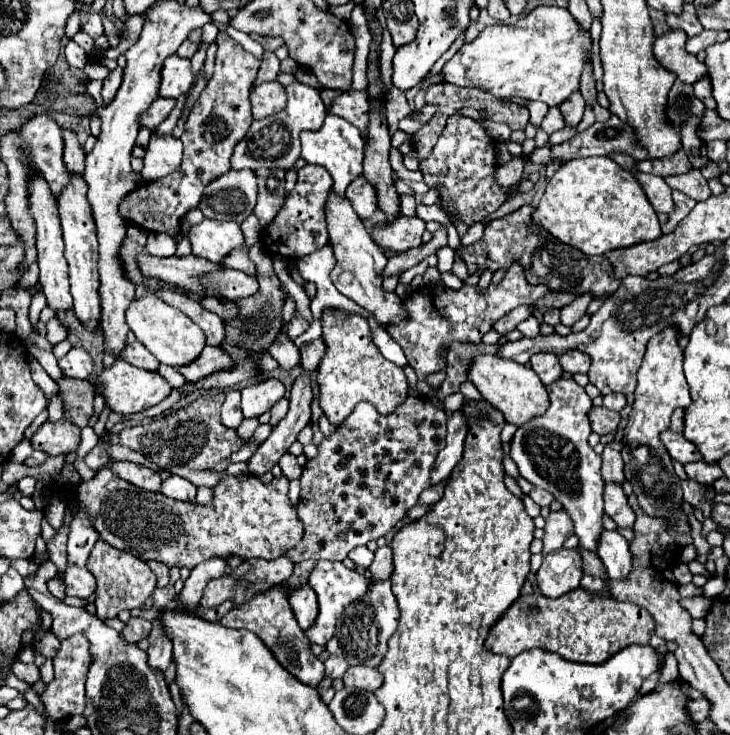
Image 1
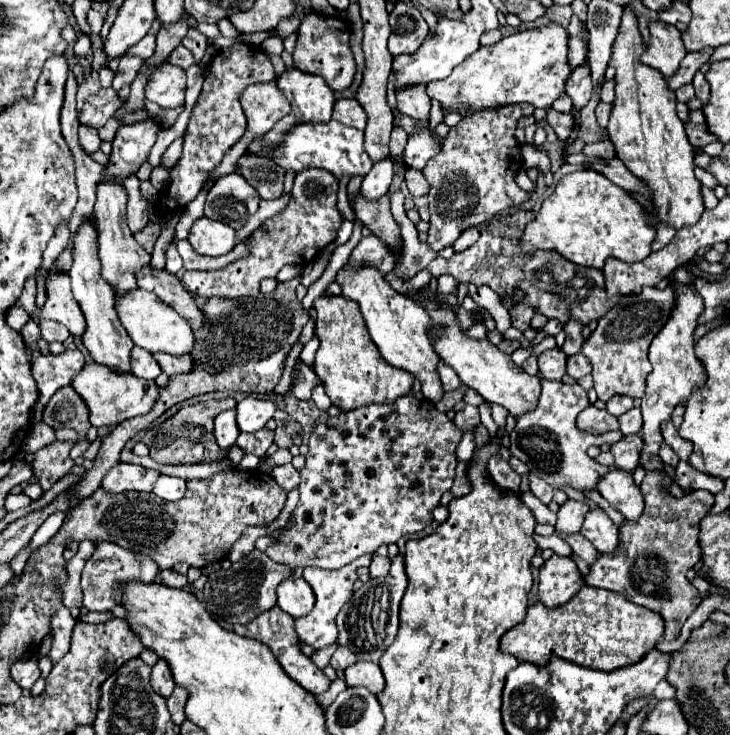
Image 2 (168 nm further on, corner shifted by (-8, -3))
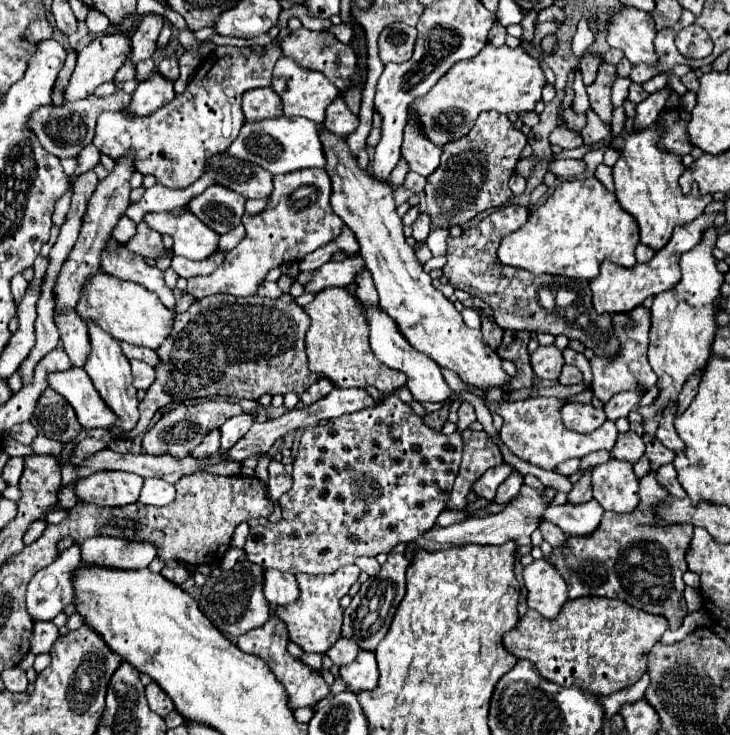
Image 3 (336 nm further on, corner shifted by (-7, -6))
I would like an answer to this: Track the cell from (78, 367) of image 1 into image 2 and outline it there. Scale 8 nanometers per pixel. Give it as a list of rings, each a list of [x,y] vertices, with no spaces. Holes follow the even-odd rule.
[[[66,349],[60,355],[46,355],[46,357],[38,357],[32,365],[32,373],[34,379],[38,383],[38,391],[40,391],[40,401],[38,405],[34,405],[34,421],[42,419],[42,411],[48,403],[48,399],[64,385],[70,385],[72,379],[84,369],[84,355],[74,349]]]

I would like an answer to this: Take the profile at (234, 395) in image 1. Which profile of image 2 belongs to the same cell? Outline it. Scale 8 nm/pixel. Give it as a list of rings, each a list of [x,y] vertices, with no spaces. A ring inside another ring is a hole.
[[[228,409],[224,413],[220,413],[214,421],[216,429],[214,429],[214,435],[216,435],[216,441],[218,445],[222,445],[224,449],[232,447],[240,435],[240,429],[238,429],[238,423],[236,423],[236,409]]]

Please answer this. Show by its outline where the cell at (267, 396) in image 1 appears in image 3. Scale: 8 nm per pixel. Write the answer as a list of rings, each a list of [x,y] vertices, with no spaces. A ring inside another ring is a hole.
[[[245,412],[245,414],[241,414],[241,416],[235,416],[233,420],[227,420],[227,422],[219,428],[219,432],[221,432],[219,454],[221,454],[223,460],[225,460],[225,452],[227,452],[239,438],[245,436],[247,428],[249,428],[253,422],[255,422],[255,416],[251,416],[251,414]]]

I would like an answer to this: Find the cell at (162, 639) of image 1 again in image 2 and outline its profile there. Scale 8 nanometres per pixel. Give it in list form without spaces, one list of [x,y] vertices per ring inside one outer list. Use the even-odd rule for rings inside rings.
[[[158,659],[158,663],[152,667],[150,683],[152,683],[152,689],[154,689],[156,693],[162,693],[164,697],[170,697],[172,689],[176,687],[176,683],[174,683],[174,679],[172,679],[170,665],[168,665],[164,659]]]

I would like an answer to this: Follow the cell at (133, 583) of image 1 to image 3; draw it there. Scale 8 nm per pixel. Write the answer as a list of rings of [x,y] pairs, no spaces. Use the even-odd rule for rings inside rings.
[[[93,536],[83,542],[81,556],[85,564],[111,568],[147,568],[157,556],[157,546],[113,536]]]

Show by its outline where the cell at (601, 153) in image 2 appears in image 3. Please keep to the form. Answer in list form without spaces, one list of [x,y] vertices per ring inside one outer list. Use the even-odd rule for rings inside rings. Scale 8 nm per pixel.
[[[555,128],[551,134],[549,134],[549,142],[551,144],[557,144],[561,148],[577,148],[581,142],[581,138],[577,136],[577,132],[571,132],[567,128]]]

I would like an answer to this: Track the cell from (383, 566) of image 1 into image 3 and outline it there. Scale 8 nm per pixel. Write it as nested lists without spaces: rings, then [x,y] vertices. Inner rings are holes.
[[[357,558],[355,564],[359,566],[361,572],[367,572],[369,576],[375,576],[379,572],[379,568],[381,568],[381,564],[377,562],[377,558]]]

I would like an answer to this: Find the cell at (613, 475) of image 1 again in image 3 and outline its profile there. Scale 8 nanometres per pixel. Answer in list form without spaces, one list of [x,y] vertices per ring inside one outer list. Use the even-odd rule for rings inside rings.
[[[629,430],[629,432],[617,436],[617,444],[613,446],[611,454],[617,460],[627,460],[627,462],[635,464],[645,454],[645,444],[643,444],[641,436],[637,436],[633,430]]]

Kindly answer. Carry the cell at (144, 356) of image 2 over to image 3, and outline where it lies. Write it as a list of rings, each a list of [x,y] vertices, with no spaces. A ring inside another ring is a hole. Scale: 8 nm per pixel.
[[[131,360],[131,368],[133,368],[133,372],[131,372],[131,376],[133,376],[133,386],[135,386],[137,390],[139,390],[139,388],[147,390],[147,388],[153,384],[153,380],[155,380],[155,370],[153,370],[153,366],[149,366],[149,364],[141,362],[141,360]]]

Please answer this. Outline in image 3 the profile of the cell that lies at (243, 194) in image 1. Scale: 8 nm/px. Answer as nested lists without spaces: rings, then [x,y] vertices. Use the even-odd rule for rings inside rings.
[[[213,184],[203,194],[191,198],[187,206],[189,212],[193,212],[207,228],[217,234],[227,234],[233,230],[245,214],[245,198],[219,184]]]

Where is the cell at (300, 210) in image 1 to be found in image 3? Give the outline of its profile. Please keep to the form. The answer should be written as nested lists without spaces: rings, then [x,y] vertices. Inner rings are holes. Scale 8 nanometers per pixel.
[[[305,168],[289,174],[273,176],[273,192],[269,204],[263,212],[251,216],[243,214],[241,222],[247,230],[245,238],[225,256],[223,264],[209,276],[189,278],[187,292],[193,298],[205,298],[211,294],[231,294],[231,296],[253,296],[263,284],[267,272],[285,262],[299,262],[309,252],[325,246],[329,240],[337,238],[343,222],[329,204],[331,180],[323,168]]]

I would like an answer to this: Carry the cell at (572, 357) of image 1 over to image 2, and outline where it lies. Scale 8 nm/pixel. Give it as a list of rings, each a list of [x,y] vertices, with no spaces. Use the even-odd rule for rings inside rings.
[[[582,353],[568,357],[568,375],[570,375],[570,377],[580,379],[580,377],[588,375],[590,371],[592,371],[592,365],[590,365],[590,361],[588,361]]]

